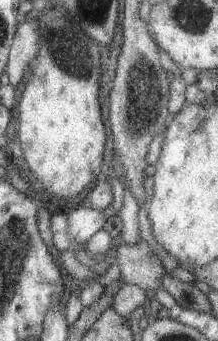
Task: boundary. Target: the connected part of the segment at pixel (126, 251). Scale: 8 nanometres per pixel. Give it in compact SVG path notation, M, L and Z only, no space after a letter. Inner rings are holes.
M121 243L117 253L123 283L139 286L146 292L156 292L161 287L160 280L167 273L149 244Z

